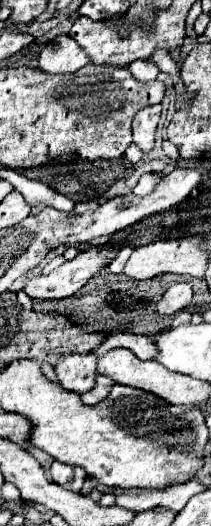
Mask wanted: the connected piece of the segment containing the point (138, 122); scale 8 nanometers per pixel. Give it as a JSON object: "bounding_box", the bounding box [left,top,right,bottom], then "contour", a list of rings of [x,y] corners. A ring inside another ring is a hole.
{"bounding_box":[132,105,160,153],"contour":[[[152,105],[152,107],[144,107],[140,109],[134,119],[132,119],[132,135],[134,135],[134,143],[148,153],[154,147],[154,133],[156,133],[156,125],[160,119],[160,105]]]}

